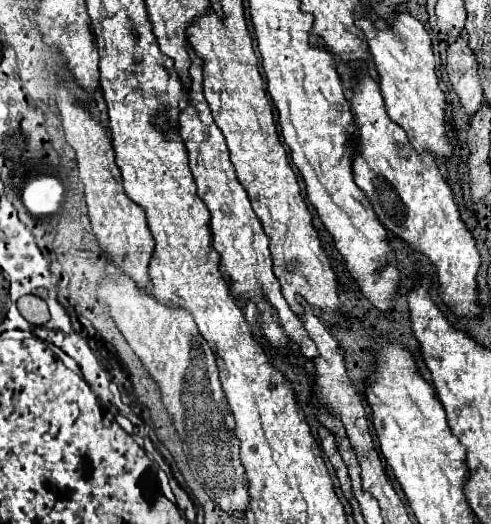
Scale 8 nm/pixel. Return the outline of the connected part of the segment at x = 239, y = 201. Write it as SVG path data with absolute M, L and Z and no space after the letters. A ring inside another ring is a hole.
M187 43L187 53L191 57L191 85L187 89L187 109L181 111L179 117L179 133L185 141L185 147L189 151L189 167L197 183L197 193L205 201L211 213L211 233L213 233L213 247L221 255L221 269L229 273L233 281L233 291L243 295L245 299L251 299L261 311L263 311L263 335L271 343L271 347L281 349L285 353L291 351L291 341L295 341L301 347L301 353L307 359L313 359L317 355L317 347L313 339L303 329L299 317L291 311L285 297L281 295L279 279L273 273L273 261L269 253L269 239L265 237L265 231L259 223L259 217L253 213L253 207L249 203L247 191L235 177L235 169L229 161L229 149L225 145L225 137L221 129L215 125L213 113L205 101L203 93L203 59L197 57L195 49ZM271 307L277 309L279 321L275 323L271 317Z

